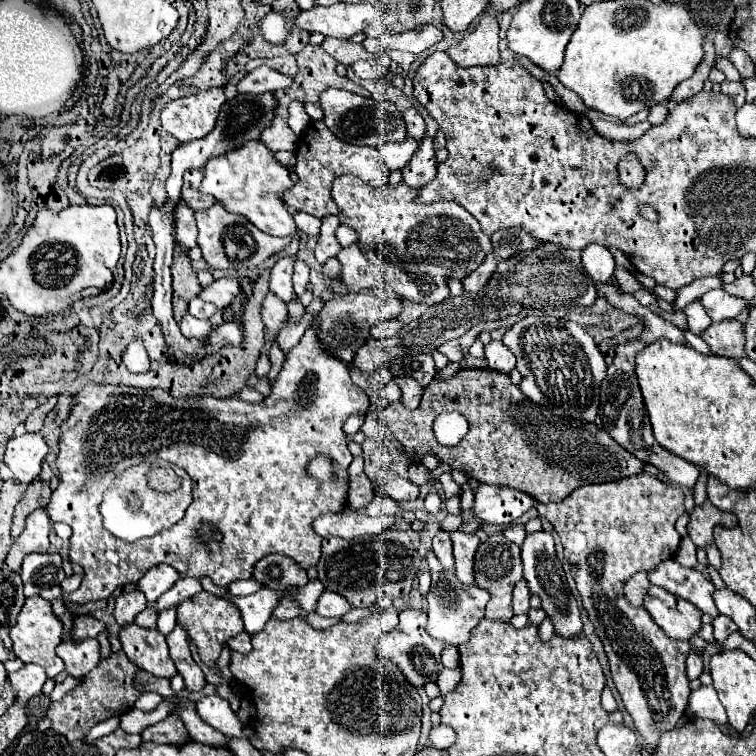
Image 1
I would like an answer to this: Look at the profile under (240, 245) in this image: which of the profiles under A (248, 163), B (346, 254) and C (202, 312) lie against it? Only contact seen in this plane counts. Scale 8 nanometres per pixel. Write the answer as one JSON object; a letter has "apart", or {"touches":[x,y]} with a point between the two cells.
{"A":{"touches":[250,222]},"B":"apart","C":"apart"}

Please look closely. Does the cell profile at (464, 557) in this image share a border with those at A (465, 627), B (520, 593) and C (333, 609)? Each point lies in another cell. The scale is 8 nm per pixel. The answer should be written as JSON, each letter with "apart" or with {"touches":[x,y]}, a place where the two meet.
{"A":{"touches":[460,582]},"B":"apart","C":"apart"}

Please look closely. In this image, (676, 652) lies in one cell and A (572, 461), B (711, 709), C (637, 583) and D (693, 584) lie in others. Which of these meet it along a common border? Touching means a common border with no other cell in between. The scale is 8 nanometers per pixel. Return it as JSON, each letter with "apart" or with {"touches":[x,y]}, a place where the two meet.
{"A":{"touches":[585,485]},"B":{"touches":[687,702]},"C":{"touches":[623,587]},"D":{"touches":[660,562]}}

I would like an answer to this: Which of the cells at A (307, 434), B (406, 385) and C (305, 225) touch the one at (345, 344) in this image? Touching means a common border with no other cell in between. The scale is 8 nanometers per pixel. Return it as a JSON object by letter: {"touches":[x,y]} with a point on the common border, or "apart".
{"A":{"touches":[326,348]},"B":"apart","C":"apart"}

